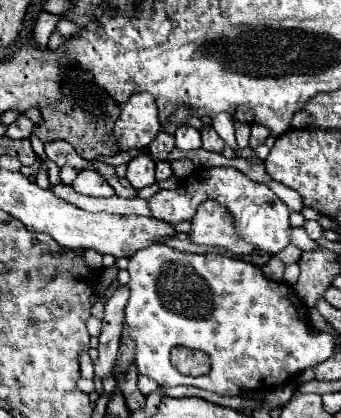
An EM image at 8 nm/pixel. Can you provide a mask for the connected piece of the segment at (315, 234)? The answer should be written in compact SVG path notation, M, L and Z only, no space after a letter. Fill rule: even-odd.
M306 221L304 229L306 229L306 233L308 233L310 239L314 239L314 241L324 239L324 229L322 229L322 225L318 221Z

